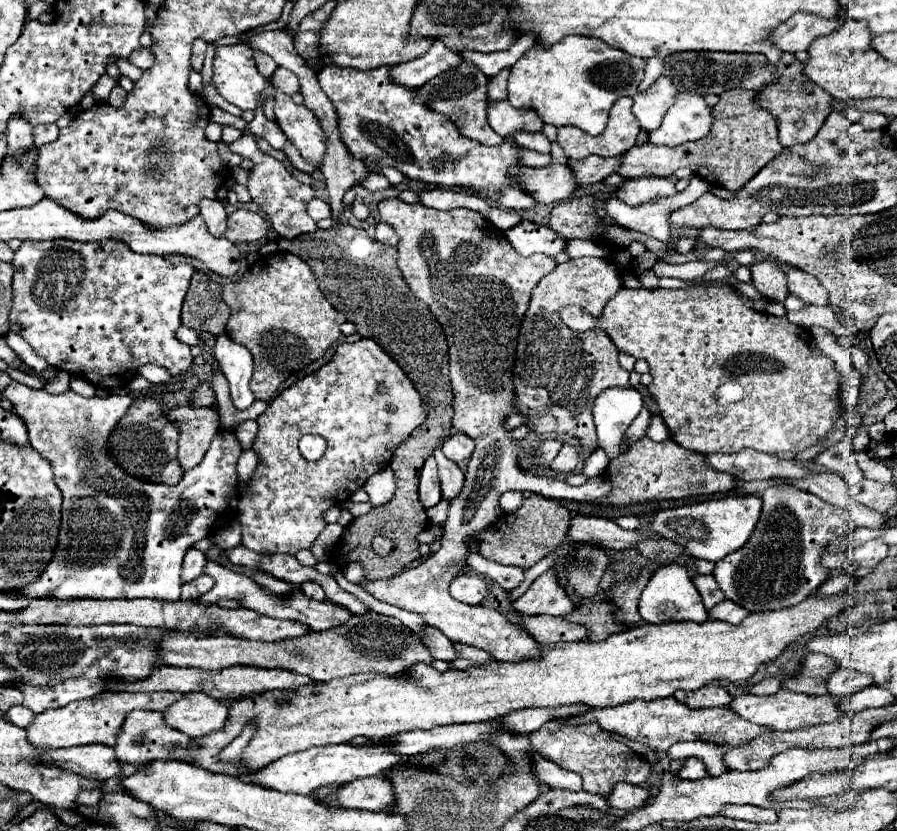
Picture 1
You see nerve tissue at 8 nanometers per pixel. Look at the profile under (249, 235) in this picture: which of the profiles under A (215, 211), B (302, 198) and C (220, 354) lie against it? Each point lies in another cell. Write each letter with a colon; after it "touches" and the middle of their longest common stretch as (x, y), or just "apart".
A: touches (227, 225)
B: touches (266, 218)
C: apart

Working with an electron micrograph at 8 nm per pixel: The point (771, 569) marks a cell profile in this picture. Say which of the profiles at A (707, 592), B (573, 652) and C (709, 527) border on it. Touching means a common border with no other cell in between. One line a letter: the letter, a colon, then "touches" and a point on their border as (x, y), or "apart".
A: touches (719, 586)
B: touches (781, 609)
C: touches (751, 534)

